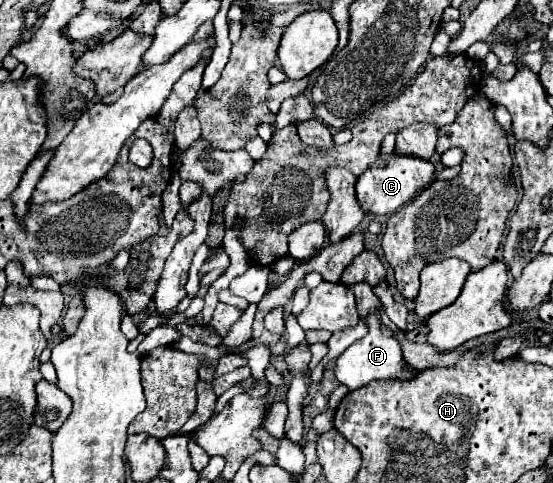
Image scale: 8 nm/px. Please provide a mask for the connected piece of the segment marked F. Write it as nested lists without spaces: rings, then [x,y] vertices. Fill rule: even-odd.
[[[368,314],[366,316],[366,324],[370,328],[370,332],[354,342],[350,348],[346,348],[346,352],[342,352],[336,360],[336,378],[340,384],[348,386],[350,390],[358,390],[362,386],[366,386],[370,380],[412,380],[418,372],[416,370],[410,370],[406,366],[406,360],[402,356],[402,350],[400,350],[400,344],[392,338],[392,336],[386,336],[380,332],[380,320],[376,314]]]

